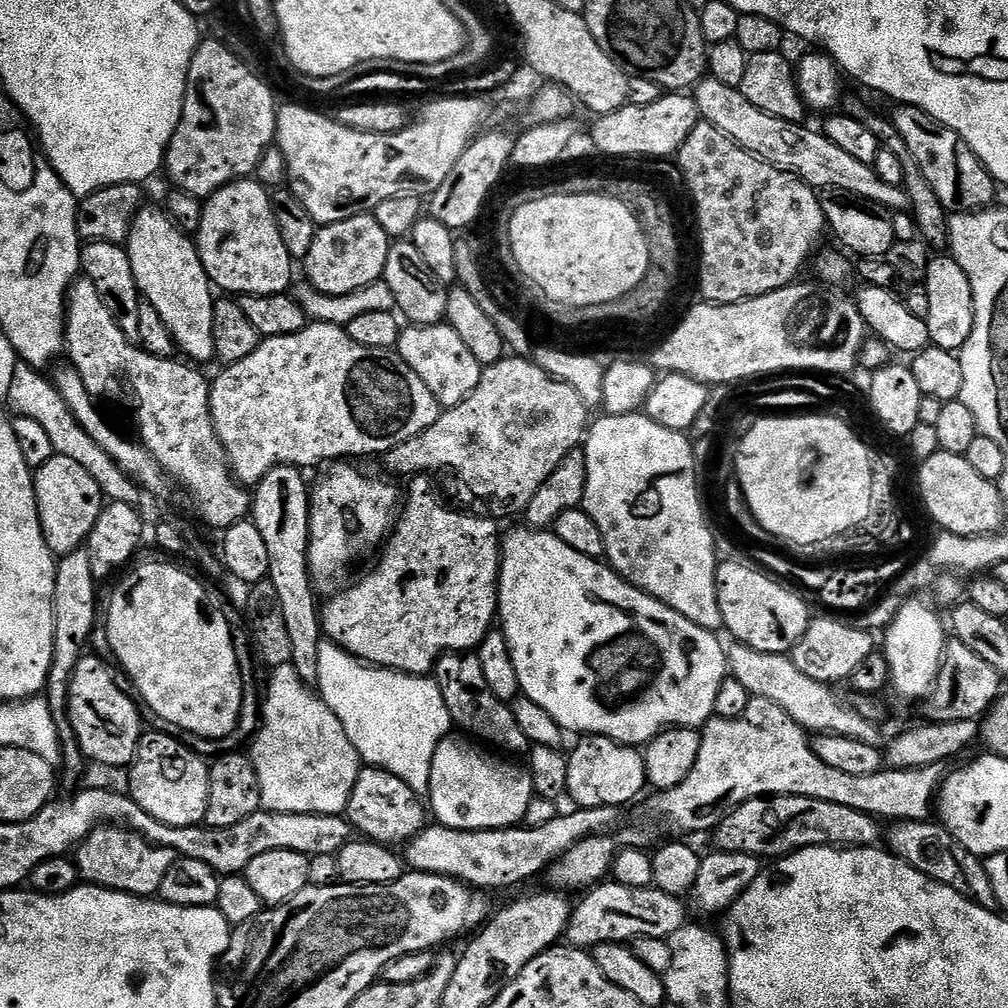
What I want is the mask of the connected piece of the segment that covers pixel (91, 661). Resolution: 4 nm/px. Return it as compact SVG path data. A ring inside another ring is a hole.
M86 654L80 659L68 695L68 717L80 749L91 763L121 769L131 765L142 735L142 712L133 700L116 685L111 670L98 657Z

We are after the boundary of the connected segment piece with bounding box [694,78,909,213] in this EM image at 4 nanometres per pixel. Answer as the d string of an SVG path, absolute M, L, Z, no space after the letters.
M705 78L695 85L694 99L701 117L722 130L722 134L726 134L735 144L742 145L747 152L753 152L775 168L802 177L813 188L850 190L850 194L858 194L858 198L870 198L870 202L878 202L878 206L891 213L909 211L908 196L903 187L882 182L873 165L858 162L851 154L845 154L839 146L834 146L834 142L824 137L823 131L816 129L815 132L804 124L774 118L758 110L758 106L750 106L739 88L731 88L711 78Z

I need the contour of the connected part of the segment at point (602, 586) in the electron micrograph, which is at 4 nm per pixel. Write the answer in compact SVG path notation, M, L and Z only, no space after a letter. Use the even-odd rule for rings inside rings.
M521 526L502 540L500 554L500 582L498 585L498 624L510 646L510 658L514 662L514 670L518 670L518 682L523 695L530 697L554 722L560 724L565 733L580 732L584 736L605 736L617 740L620 744L643 746L649 744L655 736L665 728L703 729L714 716L714 698L718 696L718 686L722 686L724 677L729 675L728 659L725 656L725 645L715 632L707 632L702 626L682 618L670 606L658 602L650 594L638 590L633 584L627 584L611 566L601 562L595 556L587 556L585 552L573 550L566 546L555 531L541 530Z

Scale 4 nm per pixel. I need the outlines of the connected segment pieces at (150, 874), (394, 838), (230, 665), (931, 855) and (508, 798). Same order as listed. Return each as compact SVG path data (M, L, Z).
M123 826L95 828L74 852L80 875L87 883L141 898L152 898L159 893L162 878L166 878L166 870L174 866L177 858L174 850L151 844L139 832Z
M364 766L354 782L346 819L361 837L385 846L404 846L425 827L426 808L422 800L420 805L420 800L421 797L414 790L410 790L410 786L402 782L402 778L384 772L381 768Z
M138 564L117 586L108 604L108 644L125 674L136 683L139 699L145 700L147 708L166 722L182 726L185 733L220 740L234 730L244 697L244 678L234 654L230 626L218 609L210 606L203 586L190 573L172 564Z
M931 819L898 820L889 828L892 829L889 832L887 829L886 832L886 848L892 855L914 866L914 870L942 882L942 886L950 886L950 890L958 890L958 894L967 896L978 906L996 908L996 895L984 869L984 860L970 854L970 850L966 850L962 842L955 840L943 824L933 822Z
M452 739L441 740L434 750L430 766L430 786L426 793L431 815L433 812L443 827L471 832L517 827L525 819L534 797L527 767L520 765L519 768L508 761L511 759L501 758L499 755L487 756L483 747L467 739Z

